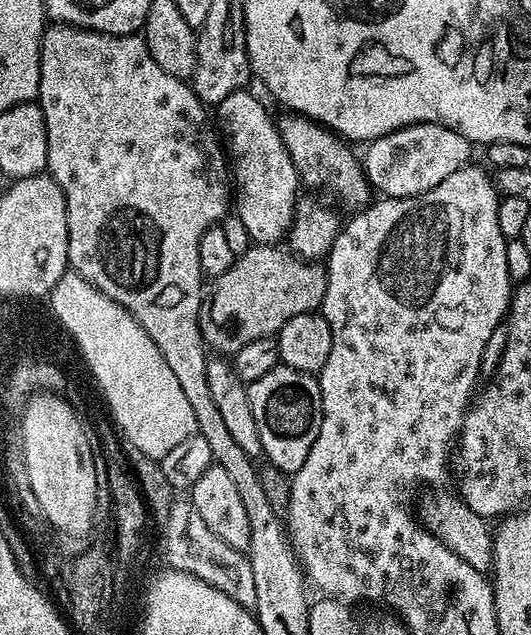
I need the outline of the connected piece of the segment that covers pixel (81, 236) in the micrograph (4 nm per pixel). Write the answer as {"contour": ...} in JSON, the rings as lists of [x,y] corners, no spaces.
{"contour":[[[60,23],[47,27],[42,34],[36,103],[42,108],[50,139],[46,166],[66,199],[69,267],[112,298],[112,302],[127,308],[136,322],[144,326],[148,338],[156,342],[172,374],[176,374],[176,382],[180,382],[180,390],[184,390],[184,398],[188,398],[196,414],[197,435],[208,438],[215,461],[228,470],[228,478],[232,478],[236,490],[240,490],[250,523],[248,555],[256,592],[266,592],[270,584],[274,584],[274,588],[278,588],[278,584],[294,584],[294,592],[298,592],[298,580],[304,572],[292,549],[287,527],[283,519],[281,522],[278,518],[279,513],[262,486],[260,472],[254,469],[255,461],[236,446],[212,398],[212,390],[208,390],[208,349],[200,323],[204,311],[200,238],[231,211],[232,168],[215,125],[212,120],[210,125],[206,117],[207,105],[187,81],[156,66],[141,35],[109,36]]]}

